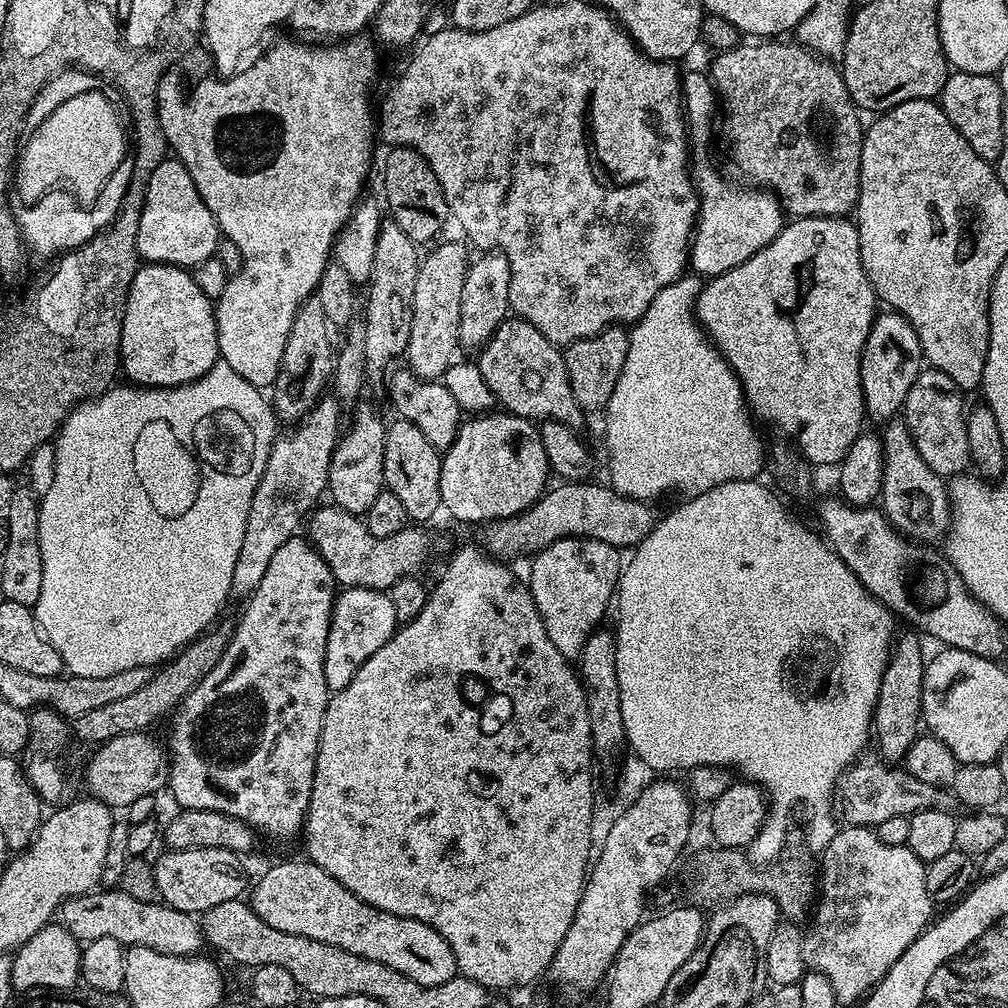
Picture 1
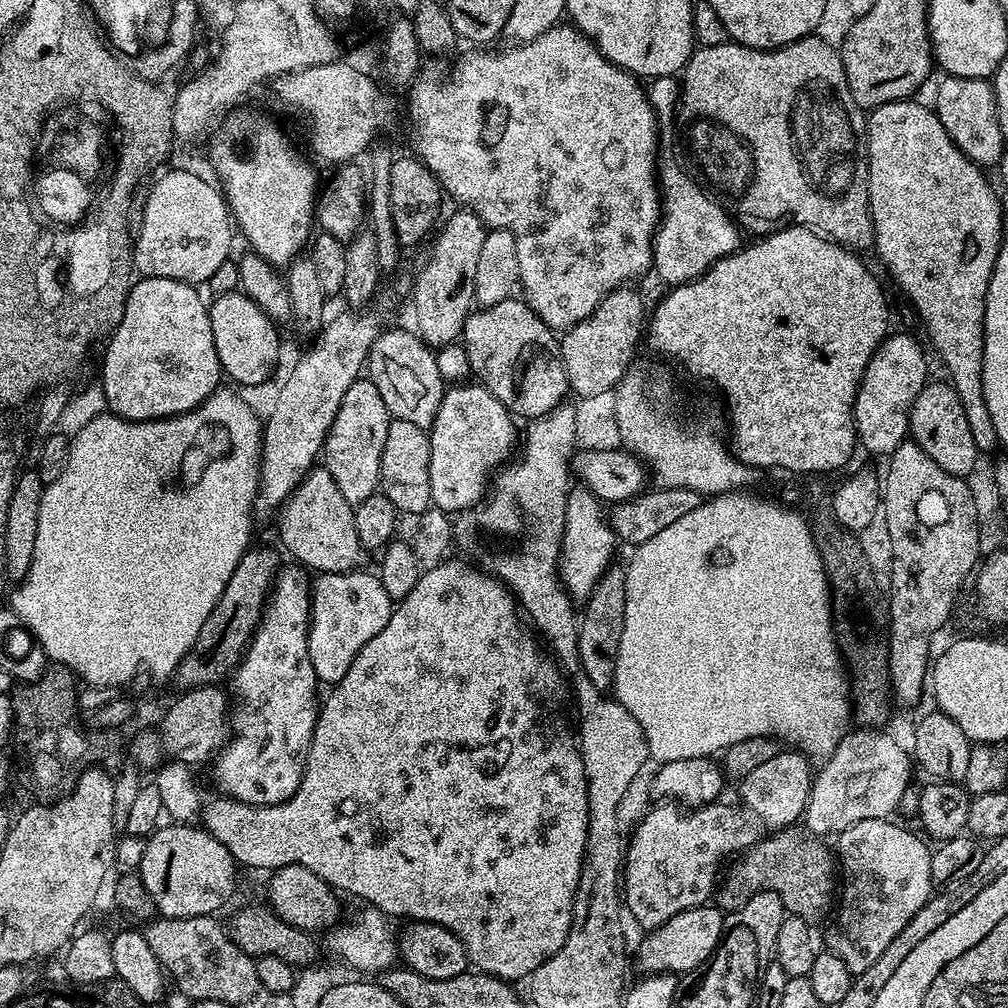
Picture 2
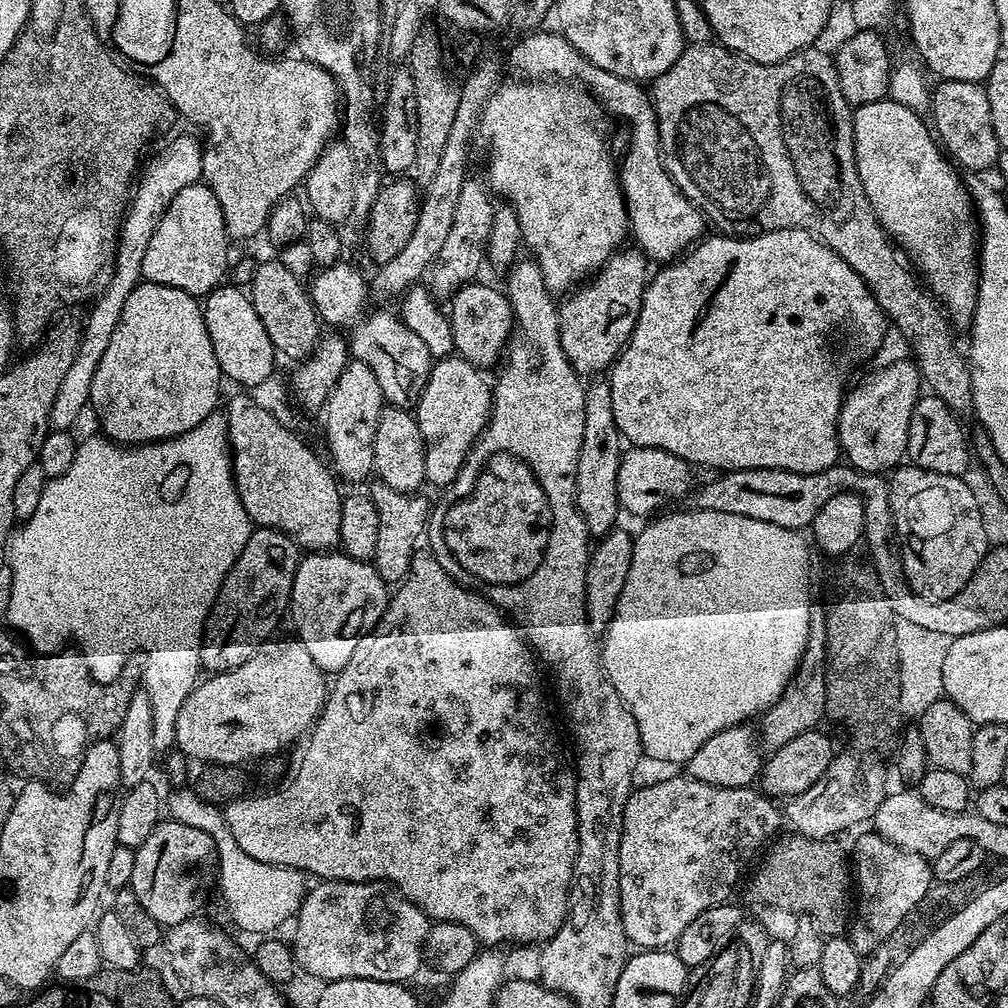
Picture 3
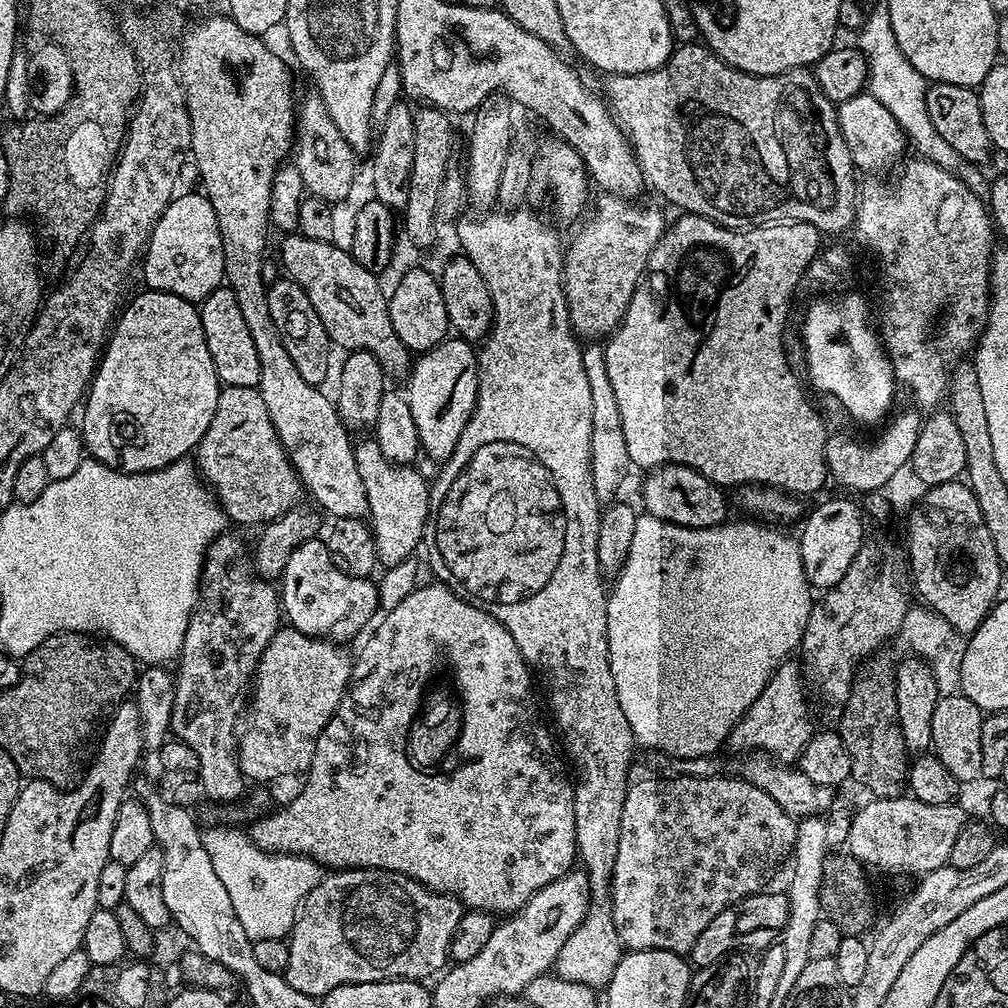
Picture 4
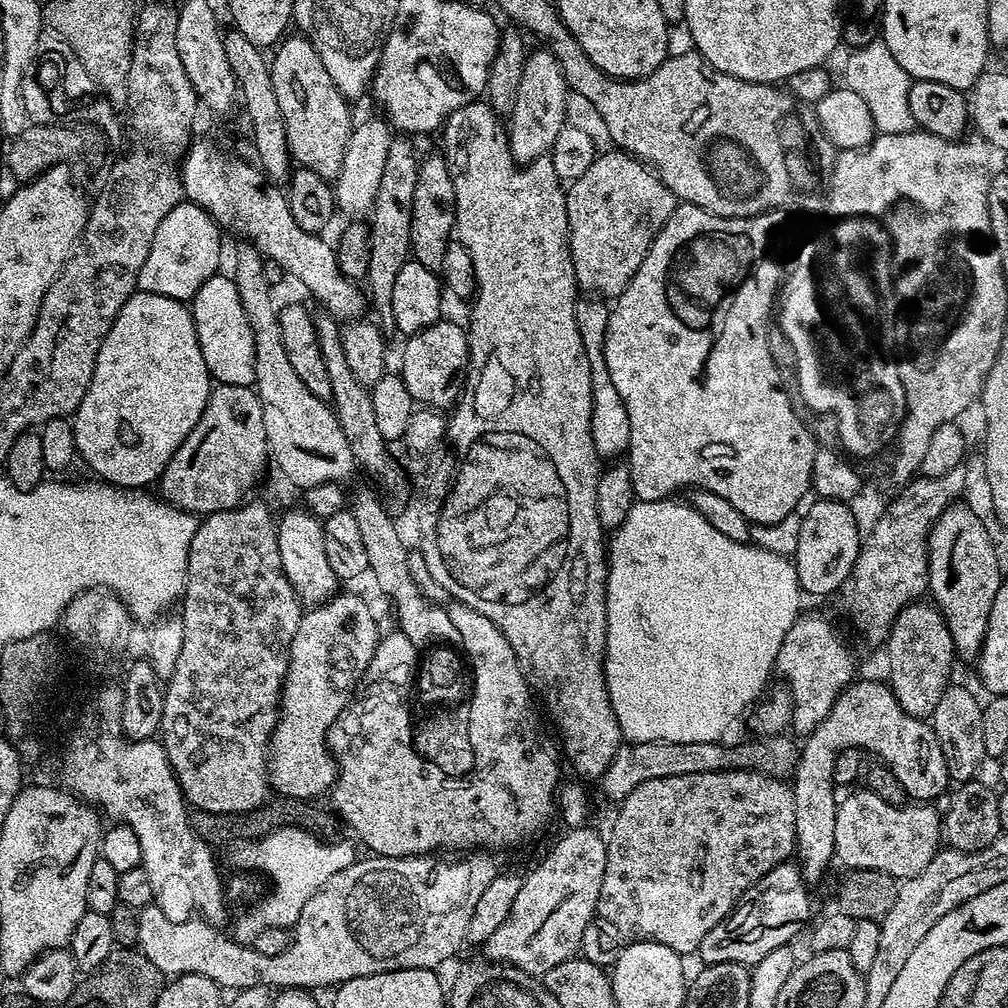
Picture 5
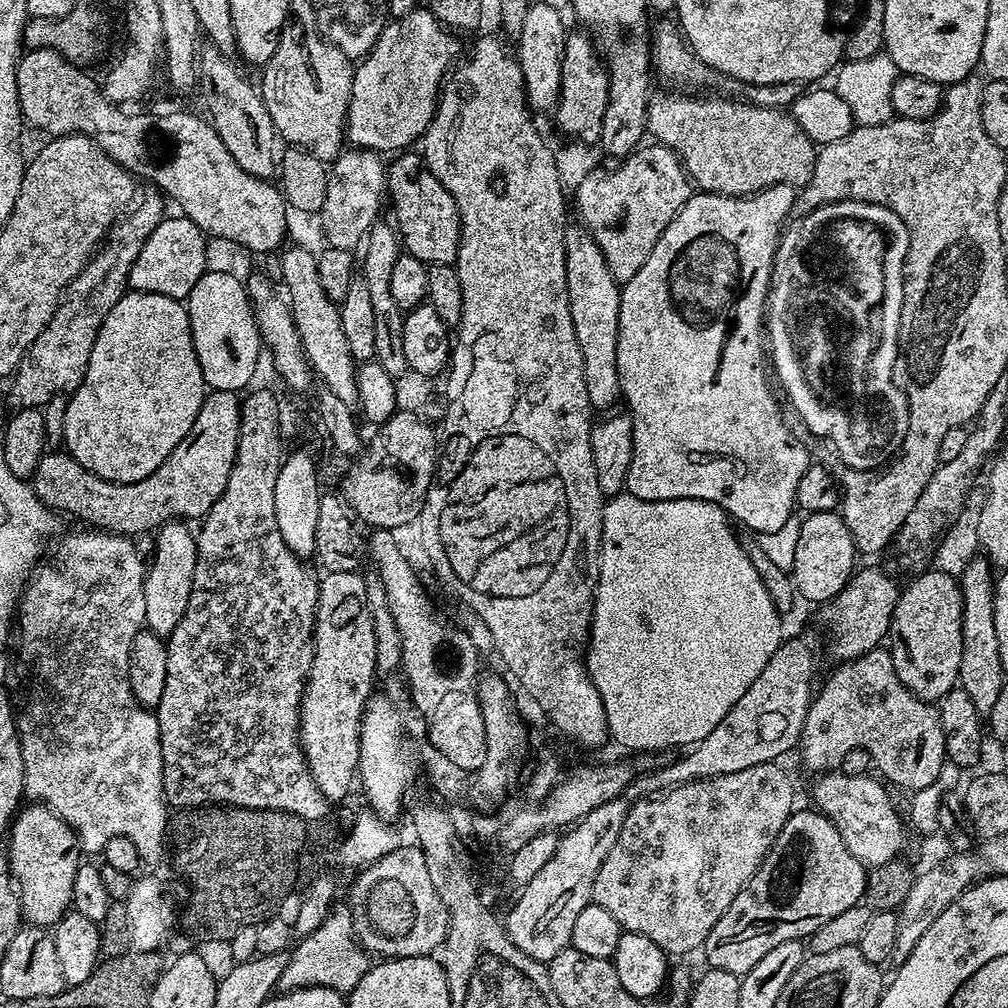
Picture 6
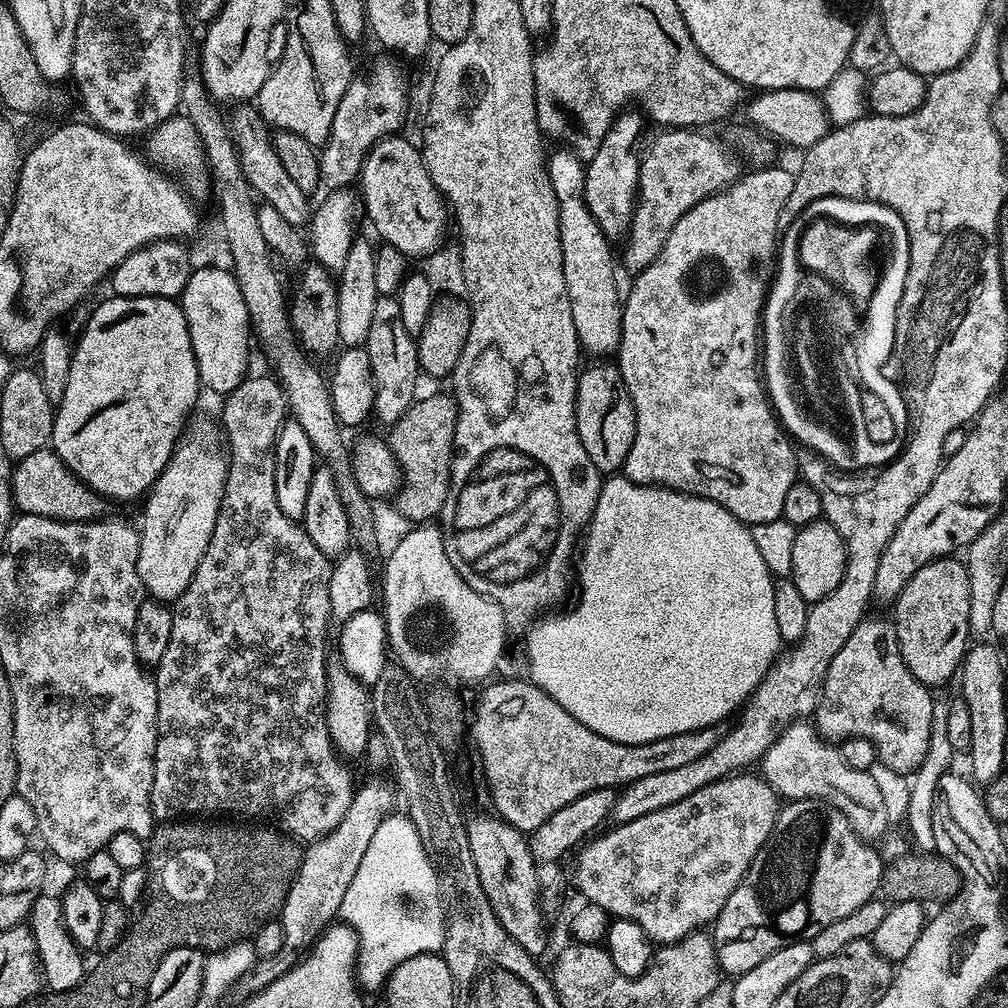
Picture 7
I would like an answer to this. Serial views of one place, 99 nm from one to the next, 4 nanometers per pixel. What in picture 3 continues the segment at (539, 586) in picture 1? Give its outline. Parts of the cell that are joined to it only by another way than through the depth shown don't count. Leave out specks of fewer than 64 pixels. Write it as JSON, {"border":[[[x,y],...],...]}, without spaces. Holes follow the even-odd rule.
{"border":[[[596,378],[587,385],[585,394],[584,394],[584,429],[582,430],[582,450],[578,450],[578,474],[576,475],[576,505],[578,510],[582,514],[582,518],[586,522],[588,527],[589,537],[599,538],[605,536],[608,532],[612,531],[613,528],[617,527],[618,520],[616,520],[616,515],[621,515],[622,509],[620,507],[619,500],[616,499],[618,494],[618,470],[620,469],[620,457],[622,455],[622,437],[619,430],[616,428],[616,423],[614,422],[614,410],[612,409],[612,399],[610,398],[610,390],[612,389],[611,383],[605,382],[603,384],[603,379]]]}

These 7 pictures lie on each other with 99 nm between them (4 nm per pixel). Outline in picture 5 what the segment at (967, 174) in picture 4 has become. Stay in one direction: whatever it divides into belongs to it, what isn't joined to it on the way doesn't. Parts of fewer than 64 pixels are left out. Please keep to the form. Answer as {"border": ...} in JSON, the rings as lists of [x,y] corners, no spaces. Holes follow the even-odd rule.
{"border":[[[877,38],[861,48],[853,48],[847,53],[848,61],[844,64],[843,87],[854,90],[858,98],[866,102],[870,109],[870,116],[874,118],[877,133],[879,134],[902,134],[911,132],[916,128],[914,114],[910,112],[910,86],[914,82],[912,77],[898,66],[898,58],[890,54],[890,50]]]}

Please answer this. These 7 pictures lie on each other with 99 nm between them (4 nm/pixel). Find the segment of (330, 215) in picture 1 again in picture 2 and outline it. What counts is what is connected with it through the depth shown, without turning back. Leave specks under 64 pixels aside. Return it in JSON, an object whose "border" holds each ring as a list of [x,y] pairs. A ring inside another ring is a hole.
{"border":[[[229,111],[211,133],[208,160],[216,171],[215,179],[223,191],[239,235],[241,232],[248,239],[247,247],[272,264],[287,266],[303,253],[300,252],[303,248],[305,251],[314,232],[314,213],[318,203],[316,172],[296,153],[291,138],[270,117],[260,112],[240,111]],[[239,290],[215,297],[208,313],[223,375],[240,384],[266,383],[280,356],[280,336],[276,333],[277,325],[271,315],[262,311],[249,296]]]}

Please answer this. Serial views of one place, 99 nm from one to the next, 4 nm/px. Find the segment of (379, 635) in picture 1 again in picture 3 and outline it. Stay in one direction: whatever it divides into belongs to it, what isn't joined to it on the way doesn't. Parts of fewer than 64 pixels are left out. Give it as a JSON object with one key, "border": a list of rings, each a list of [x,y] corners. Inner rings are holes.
{"border":[[[336,550],[314,552],[305,555],[296,568],[292,599],[290,601],[290,620],[296,623],[295,635],[310,650],[310,658],[325,674],[338,674],[350,662],[358,642],[375,629],[376,623],[384,616],[390,599],[389,585],[376,573],[371,563],[354,560]]]}

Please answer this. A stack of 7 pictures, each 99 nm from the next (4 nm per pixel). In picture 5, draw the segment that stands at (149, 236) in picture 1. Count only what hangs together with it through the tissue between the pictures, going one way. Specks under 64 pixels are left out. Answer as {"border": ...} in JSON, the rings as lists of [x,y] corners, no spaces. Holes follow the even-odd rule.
{"border":[[[191,202],[174,206],[174,210],[162,218],[154,234],[150,254],[146,262],[142,262],[142,270],[138,274],[137,289],[150,294],[162,294],[166,298],[191,301],[192,296],[198,294],[202,282],[217,275],[222,245],[220,235],[220,225],[214,222],[210,213],[202,210],[202,206]]]}

